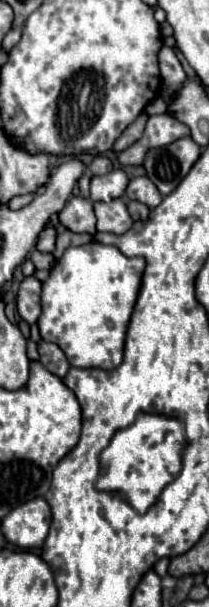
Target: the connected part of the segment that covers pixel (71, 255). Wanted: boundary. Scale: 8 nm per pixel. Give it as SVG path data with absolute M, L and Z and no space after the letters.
M91 241L81 247L69 247L55 265L55 269L51 271L49 279L43 283L43 293L41 293L43 313L37 323L43 341L59 345L73 367L117 369L123 363L127 325L135 309L135 301L139 297L143 269L145 269L143 257L133 257L133 259L125 257L115 245L103 245Z

